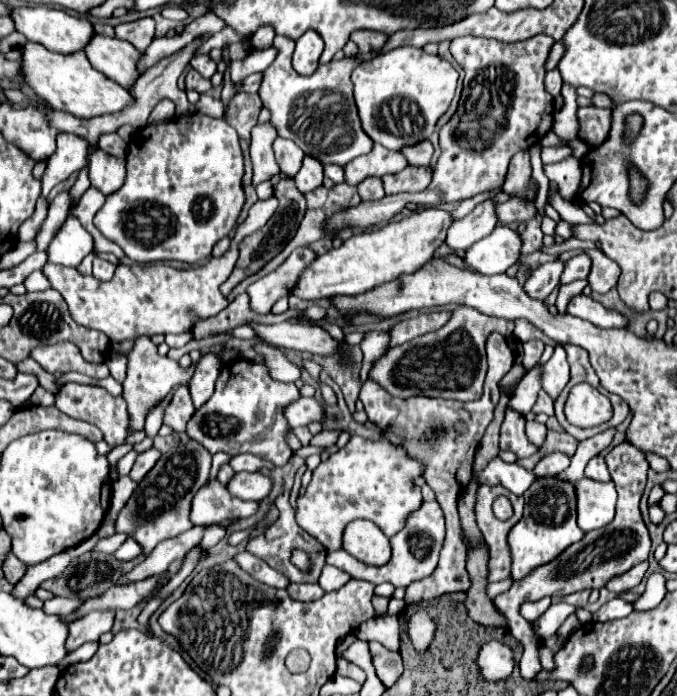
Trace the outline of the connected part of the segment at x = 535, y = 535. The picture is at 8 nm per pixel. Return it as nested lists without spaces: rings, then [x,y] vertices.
[[[556,478],[536,480],[524,492],[524,500],[526,500],[524,516],[508,534],[514,580],[526,576],[536,566],[550,562],[566,546],[570,546],[572,542],[578,542],[584,536],[584,532],[576,524],[576,494],[572,484],[560,482]]]

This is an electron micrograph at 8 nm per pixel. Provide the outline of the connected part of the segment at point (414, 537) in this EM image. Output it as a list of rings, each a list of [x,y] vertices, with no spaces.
[[[422,502],[422,506],[412,512],[412,516],[408,516],[404,528],[400,532],[396,532],[396,536],[392,536],[392,558],[388,564],[384,566],[368,566],[364,562],[354,560],[352,556],[348,556],[344,550],[336,550],[336,552],[328,552],[328,564],[348,572],[352,578],[362,578],[362,580],[370,580],[372,584],[382,584],[382,582],[392,582],[396,588],[400,586],[408,586],[414,580],[426,578],[434,572],[436,564],[438,564],[438,554],[444,542],[444,514],[442,508],[438,506],[438,502]]]

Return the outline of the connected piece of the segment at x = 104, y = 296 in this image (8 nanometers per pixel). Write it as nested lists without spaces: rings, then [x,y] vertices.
[[[276,198],[258,200],[248,218],[238,226],[236,236],[232,240],[232,248],[222,258],[210,258],[204,266],[176,270],[166,264],[118,264],[116,274],[108,282],[100,282],[94,276],[82,276],[76,268],[46,264],[42,268],[44,276],[50,280],[52,288],[62,294],[66,304],[70,306],[72,318],[86,326],[104,332],[112,342],[132,340],[140,334],[180,334],[192,330],[196,320],[206,320],[216,316],[220,310],[228,306],[228,300],[220,292],[220,284],[230,276],[236,258],[238,258],[238,242],[262,228],[276,210]]]

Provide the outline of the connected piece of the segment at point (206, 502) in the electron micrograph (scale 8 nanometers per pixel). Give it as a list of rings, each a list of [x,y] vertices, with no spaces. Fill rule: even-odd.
[[[208,480],[204,488],[194,496],[190,520],[192,524],[214,524],[232,518],[246,518],[258,508],[256,502],[244,502],[228,494],[218,480]]]

